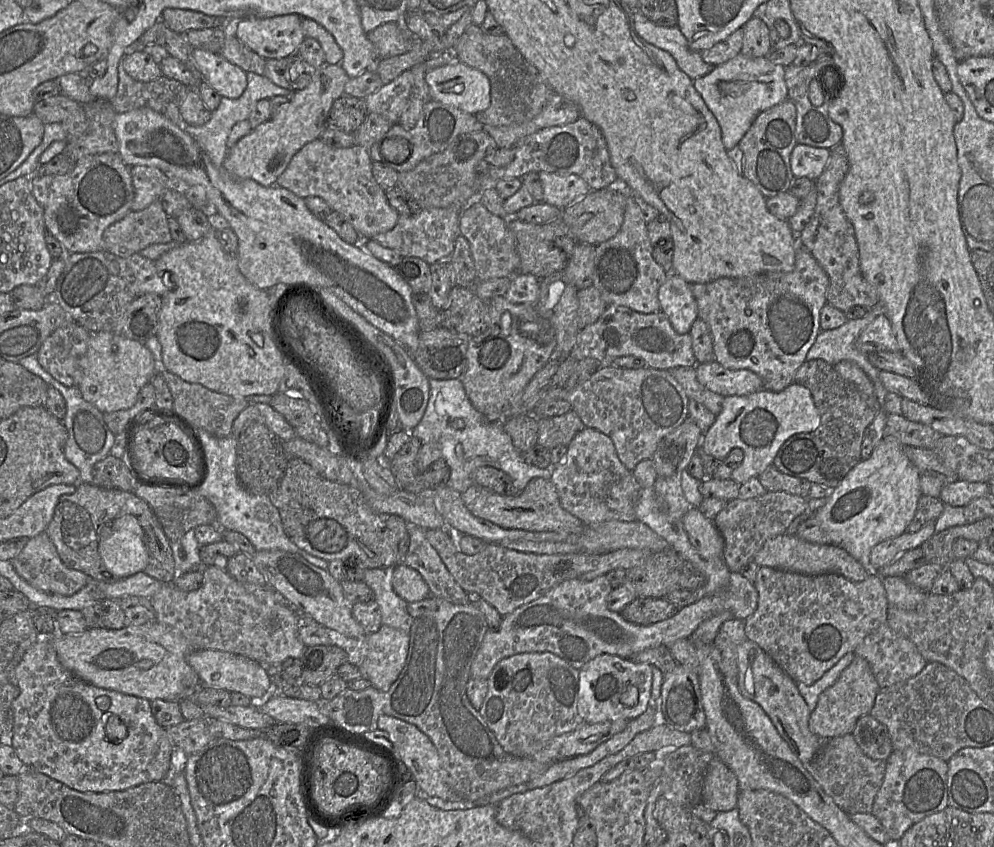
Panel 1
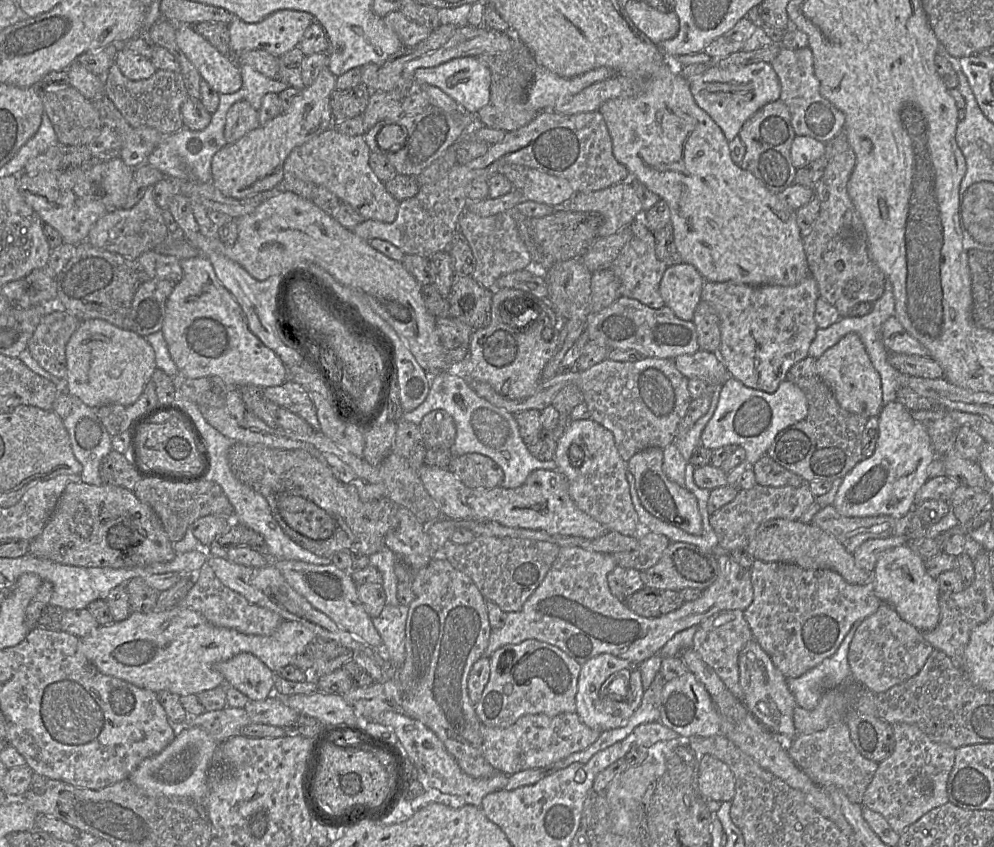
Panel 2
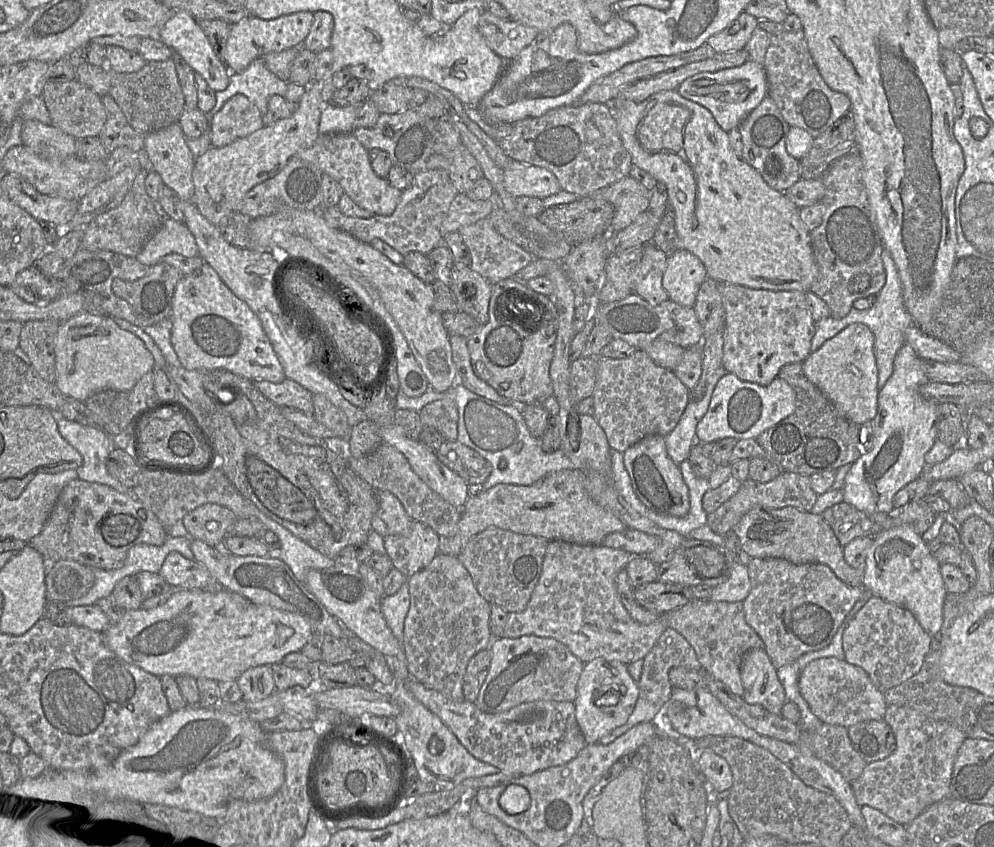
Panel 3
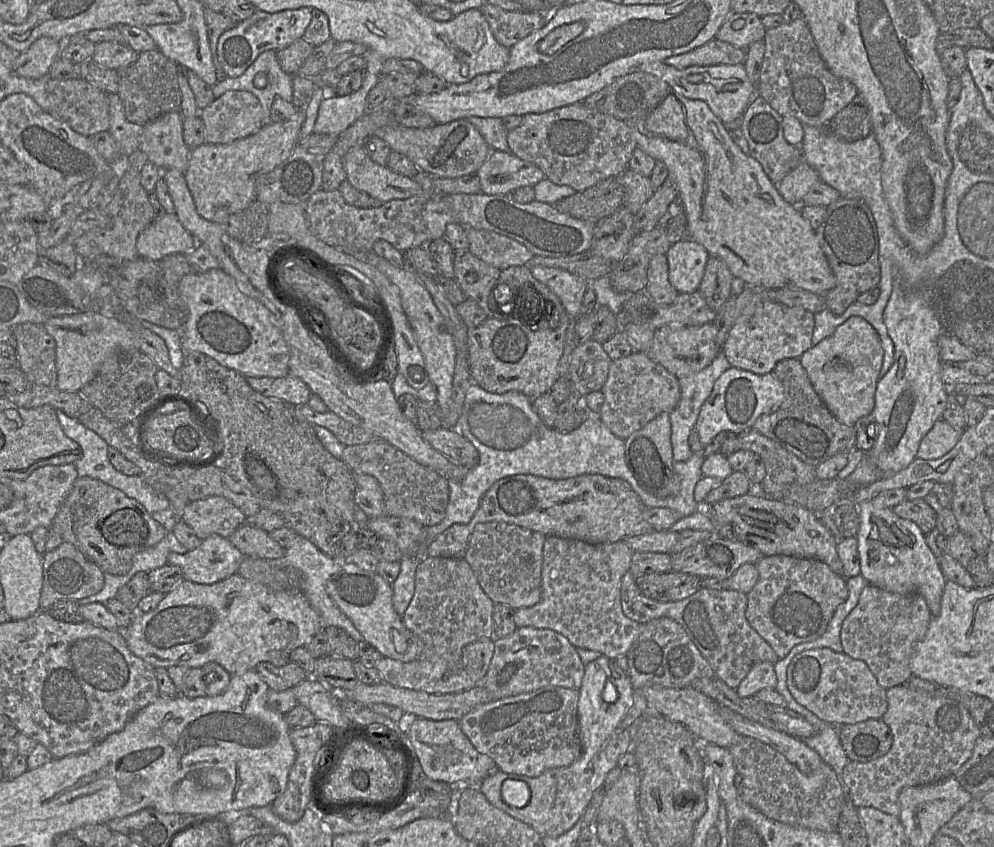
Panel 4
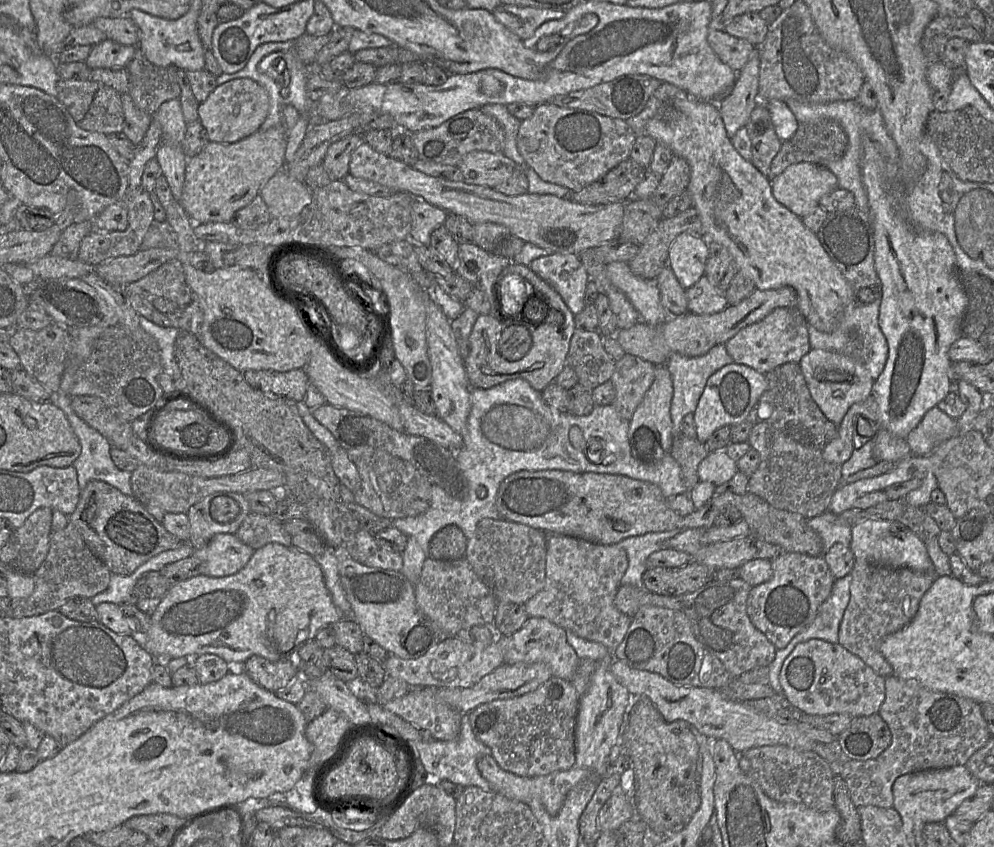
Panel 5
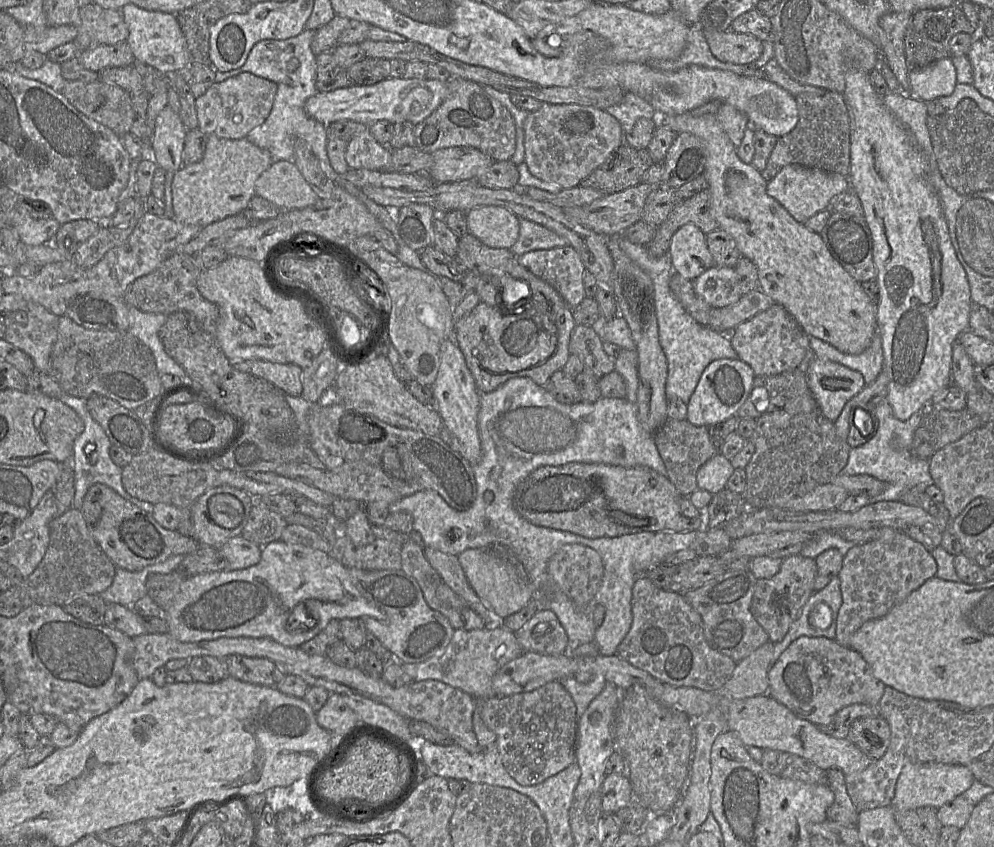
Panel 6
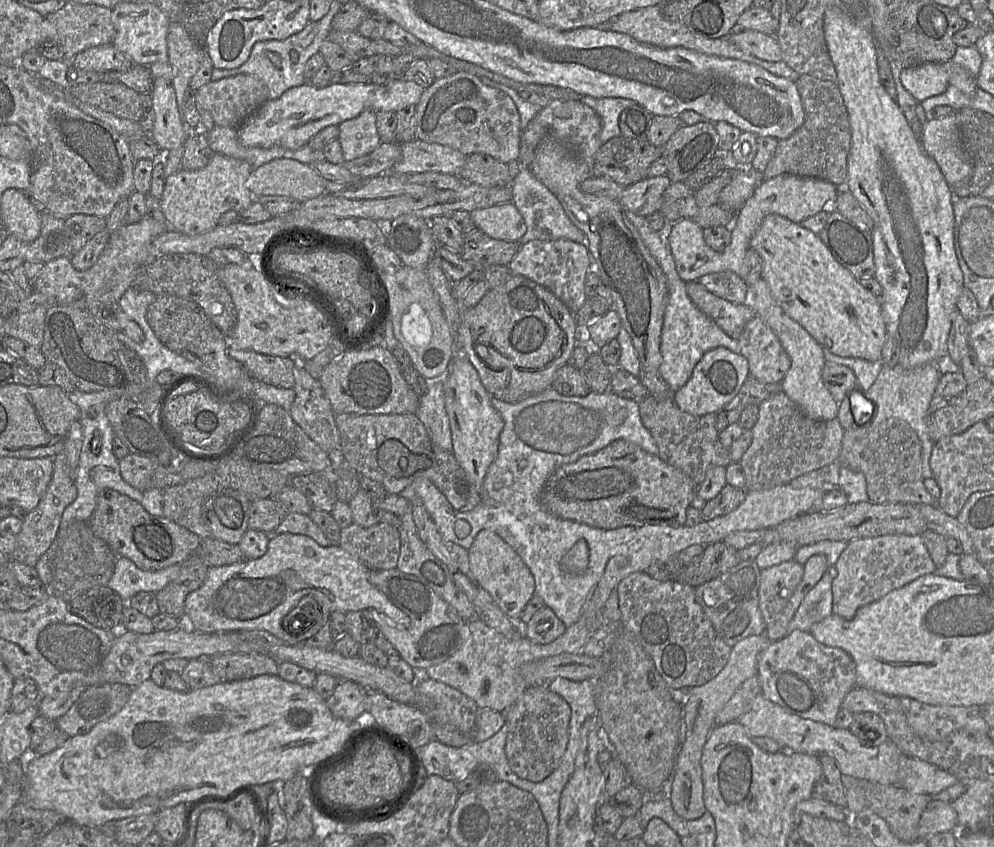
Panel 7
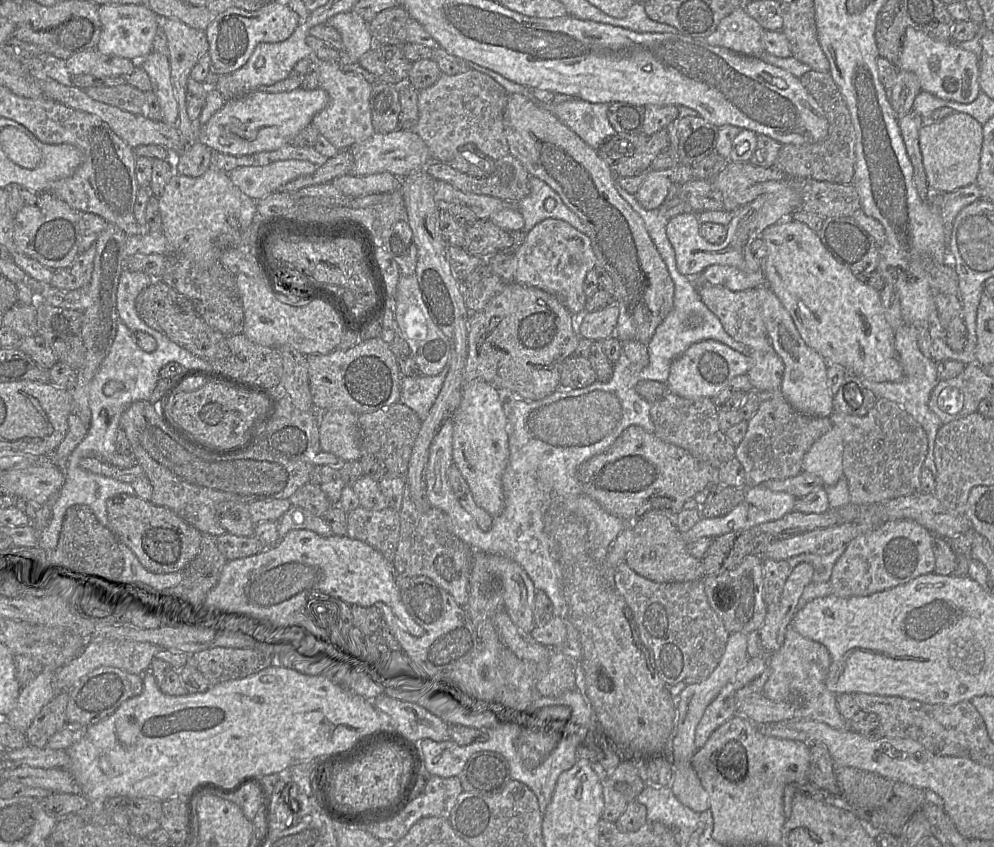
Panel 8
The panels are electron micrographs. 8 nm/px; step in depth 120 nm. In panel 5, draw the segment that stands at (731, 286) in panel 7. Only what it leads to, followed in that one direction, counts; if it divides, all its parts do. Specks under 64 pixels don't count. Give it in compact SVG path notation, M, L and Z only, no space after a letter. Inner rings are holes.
M706 275L686 289L687 313L702 315L714 314L728 306L726 291L713 286Z

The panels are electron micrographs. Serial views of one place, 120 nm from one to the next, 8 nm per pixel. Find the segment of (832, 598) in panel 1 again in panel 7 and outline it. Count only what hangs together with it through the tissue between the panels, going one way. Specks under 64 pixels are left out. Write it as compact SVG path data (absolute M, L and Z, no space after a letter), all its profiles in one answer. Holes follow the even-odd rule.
M794 559L761 570L758 597L766 625L771 625L785 608L803 574L804 566Z

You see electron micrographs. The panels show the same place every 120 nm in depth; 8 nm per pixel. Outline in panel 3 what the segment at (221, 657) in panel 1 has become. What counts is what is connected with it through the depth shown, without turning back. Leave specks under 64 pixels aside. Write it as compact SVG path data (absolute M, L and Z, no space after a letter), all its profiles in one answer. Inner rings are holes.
M271 665L249 668L236 680L245 701L259 701L276 691Z

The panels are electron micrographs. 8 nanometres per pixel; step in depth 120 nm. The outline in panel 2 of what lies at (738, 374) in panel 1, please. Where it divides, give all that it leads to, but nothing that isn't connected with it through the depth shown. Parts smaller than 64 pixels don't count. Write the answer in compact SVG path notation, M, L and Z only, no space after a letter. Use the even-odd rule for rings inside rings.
M701 349L694 354L677 356L673 361L677 370L687 379L700 379L710 386L715 386L717 384L723 385L726 379L730 376L718 354L703 351Z

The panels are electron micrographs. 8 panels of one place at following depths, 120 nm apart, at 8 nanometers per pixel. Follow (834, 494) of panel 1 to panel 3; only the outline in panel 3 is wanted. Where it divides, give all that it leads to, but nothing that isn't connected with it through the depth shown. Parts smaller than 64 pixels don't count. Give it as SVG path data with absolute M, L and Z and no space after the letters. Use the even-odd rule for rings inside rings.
M904 343L903 346L899 349L895 360L894 360L894 370L891 375L891 377L886 382L885 386L879 390L878 393L878 411L873 419L873 425L874 425L874 446L873 449L861 455L858 460L852 464L852 467L845 478L845 483L843 487L843 494L844 494L844 501L845 503L850 504L851 506L855 507L856 509L872 514L877 512L890 512L892 509L894 509L893 504L893 498L894 495L903 487L905 487L910 482L918 479L924 468L925 468L925 454L933 447L938 434L938 416L937 416L937 407L938 404L934 403L933 401L924 398L920 392L920 387L927 383L929 381L928 377L925 375L923 369L922 369L922 361L920 357L916 354L914 349L907 343Z

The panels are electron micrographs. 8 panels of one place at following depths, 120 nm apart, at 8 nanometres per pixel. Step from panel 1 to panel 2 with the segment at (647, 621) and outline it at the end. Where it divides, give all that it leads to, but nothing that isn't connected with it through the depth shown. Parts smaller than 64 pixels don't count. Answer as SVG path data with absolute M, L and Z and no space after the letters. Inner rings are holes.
M643 587L624 601L633 612L645 618L656 618L673 612L685 602L680 591L649 587Z

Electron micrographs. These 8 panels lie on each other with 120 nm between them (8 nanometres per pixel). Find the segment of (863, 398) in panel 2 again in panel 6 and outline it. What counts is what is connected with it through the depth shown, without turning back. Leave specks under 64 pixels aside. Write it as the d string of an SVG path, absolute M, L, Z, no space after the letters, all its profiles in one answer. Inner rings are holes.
M817 357L809 365L806 378L820 412L832 422L838 419L846 402L866 386L859 371Z

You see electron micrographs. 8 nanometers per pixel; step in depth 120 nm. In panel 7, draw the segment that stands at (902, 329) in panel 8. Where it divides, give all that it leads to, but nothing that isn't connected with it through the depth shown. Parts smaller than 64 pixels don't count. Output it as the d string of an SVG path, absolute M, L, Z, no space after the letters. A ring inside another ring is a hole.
M949 354L940 357L938 361L928 362L911 369L903 368L899 364L895 366L883 364L876 380L864 393L874 403L875 413L872 422L882 423L891 417L900 418L906 421L916 432L922 445L922 474L924 479L934 477L930 467L934 443L928 435L925 417L935 395L940 376L957 371L961 371L960 366L951 359Z

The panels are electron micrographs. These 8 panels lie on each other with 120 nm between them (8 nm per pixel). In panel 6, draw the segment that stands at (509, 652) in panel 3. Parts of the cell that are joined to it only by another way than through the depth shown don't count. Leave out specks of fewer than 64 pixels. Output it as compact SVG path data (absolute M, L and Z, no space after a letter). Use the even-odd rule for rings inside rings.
M547 608L538 610L514 633L523 653L562 655L568 653L570 648L565 629L556 614Z

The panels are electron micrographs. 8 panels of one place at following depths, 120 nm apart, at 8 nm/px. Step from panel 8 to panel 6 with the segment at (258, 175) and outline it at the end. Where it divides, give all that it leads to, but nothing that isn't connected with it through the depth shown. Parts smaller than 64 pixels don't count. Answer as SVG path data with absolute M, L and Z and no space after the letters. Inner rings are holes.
M293 161L273 162L256 180L255 194L268 200L281 211L302 209L318 201Z

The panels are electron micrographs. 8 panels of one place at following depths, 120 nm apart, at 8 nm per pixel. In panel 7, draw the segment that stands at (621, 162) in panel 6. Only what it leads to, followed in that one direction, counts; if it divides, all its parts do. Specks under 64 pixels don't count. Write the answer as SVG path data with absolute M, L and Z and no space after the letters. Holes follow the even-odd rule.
M616 136L603 143L592 162L592 176L607 177L625 187L645 177L662 149L647 139Z

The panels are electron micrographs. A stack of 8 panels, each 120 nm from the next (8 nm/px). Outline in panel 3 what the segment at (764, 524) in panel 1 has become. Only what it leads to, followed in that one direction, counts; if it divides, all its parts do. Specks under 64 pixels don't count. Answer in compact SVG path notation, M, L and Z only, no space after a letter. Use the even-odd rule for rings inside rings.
M783 471L777 478L760 483L751 479L742 482L738 492L717 510L707 515L707 525L713 532L724 536L732 531L742 517L753 508L781 509L794 507L801 511L810 512L817 501L818 495L810 484L810 477Z

